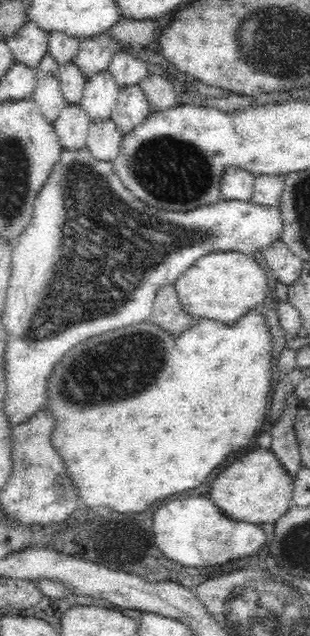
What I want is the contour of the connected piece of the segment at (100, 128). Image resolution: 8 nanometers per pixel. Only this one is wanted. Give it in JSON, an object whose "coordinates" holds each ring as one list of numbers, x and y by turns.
{"coordinates":[[112,119,91,122,85,149,92,154,94,159,112,162,118,157,122,139,123,134]]}

